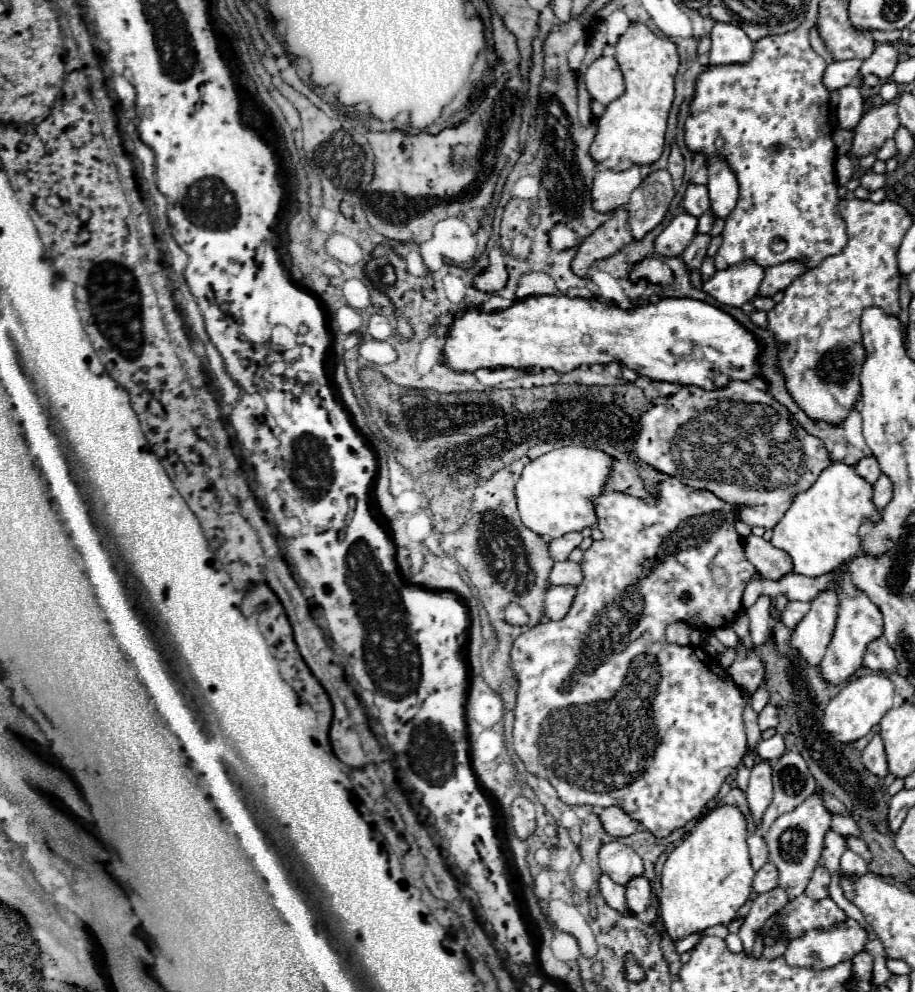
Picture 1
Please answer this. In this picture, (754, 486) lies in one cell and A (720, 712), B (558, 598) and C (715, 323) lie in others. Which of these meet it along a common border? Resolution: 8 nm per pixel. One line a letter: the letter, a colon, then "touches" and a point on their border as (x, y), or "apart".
A: touches (706, 489)
B: apart
C: touches (715, 389)

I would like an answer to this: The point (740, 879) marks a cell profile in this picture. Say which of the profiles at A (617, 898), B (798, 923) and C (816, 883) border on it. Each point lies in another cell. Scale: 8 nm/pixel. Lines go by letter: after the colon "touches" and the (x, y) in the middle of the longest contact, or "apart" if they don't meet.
A: apart
B: apart
C: apart

